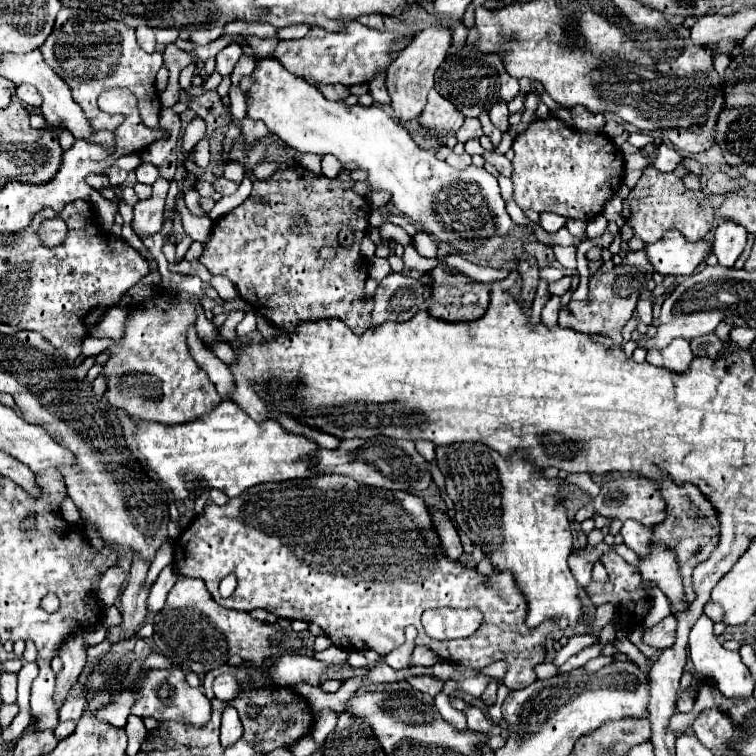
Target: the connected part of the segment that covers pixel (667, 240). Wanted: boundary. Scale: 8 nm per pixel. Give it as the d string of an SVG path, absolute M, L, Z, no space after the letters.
M671 229L661 241L647 245L645 251L657 273L691 275L711 253L711 245L705 239L691 243L679 231Z

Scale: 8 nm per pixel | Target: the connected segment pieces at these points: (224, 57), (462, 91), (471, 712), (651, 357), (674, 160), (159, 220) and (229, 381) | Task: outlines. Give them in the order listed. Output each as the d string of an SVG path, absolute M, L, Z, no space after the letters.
M225 47L219 55L217 55L217 67L215 67L215 71L221 75L221 77L227 77L227 75L231 75L233 73L233 67L235 67L235 63L237 63L237 59L241 57L241 49L237 47L237 49L231 49L231 47Z
M465 43L459 51L449 53L443 61L443 67L435 73L435 85L445 99L453 101L465 117L479 117L483 111L489 111L497 101L511 101L519 93L519 83L507 71L501 59L493 53L483 53L475 45Z
M451 699L451 705L453 705L453 709L459 709L459 711L465 713L467 725L469 725L471 731L481 731L481 733L485 733L485 735L501 733L501 727L491 725L491 723L485 719L485 715L483 715L481 709L477 709L477 707L473 707L473 705L467 705L467 703L461 701L461 699Z
M687 339L671 341L665 349L661 349L661 351L651 349L647 353L647 363L657 365L657 367L665 367L671 371L679 371L679 373L683 373L689 367L691 359L693 359L693 353L691 353Z
M661 145L661 147L659 147L659 155L657 155L657 159L655 159L653 165L655 165L659 171L671 173L671 171L675 171L677 165L683 165L683 159L685 159L685 153L675 151L675 149L669 149L667 145Z
M157 179L153 183L153 195L147 201L139 201L135 205L135 215L133 215L133 231L153 235L163 227L163 205L165 197L169 191L169 181Z
M189 327L187 347L189 347L189 353L191 353L191 357L195 359L195 363L209 375L211 383L217 387L217 393L219 393L223 399L227 399L229 393L233 391L233 375L231 375L231 369L227 369L227 365L225 365L221 359L217 359L217 357L203 345L203 341L199 339L195 327Z

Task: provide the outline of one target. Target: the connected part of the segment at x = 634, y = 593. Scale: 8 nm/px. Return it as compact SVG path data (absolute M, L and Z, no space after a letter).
M609 551L600 558L600 562L605 567L608 579L607 581L591 581L587 587L585 587L585 593L591 597L591 601L595 603L595 607L599 605L605 605L605 603L613 603L615 609L617 609L617 619L619 619L619 625L627 631L633 631L639 623L643 623L645 615L649 613L649 609L653 607L653 601L651 601L651 589L653 585L649 581L643 581L641 573L637 571L637 567L629 565L623 557L619 557L615 551Z

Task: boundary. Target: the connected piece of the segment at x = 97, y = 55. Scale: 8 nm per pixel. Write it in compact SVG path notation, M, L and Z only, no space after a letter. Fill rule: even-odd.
M63 7L57 15L51 37L41 47L41 53L45 57L45 63L53 67L69 83L75 103L83 107L85 115L89 117L95 129L115 131L117 125L121 125L123 121L121 115L107 115L99 111L97 107L97 97L111 87L131 89L139 99L143 123L151 129L159 129L161 103L159 103L159 91L155 87L157 51L145 53L135 39L133 27L127 27L125 23L113 21L95 11ZM151 89L153 89L153 95L151 95ZM151 99L153 99L153 105L151 105Z

